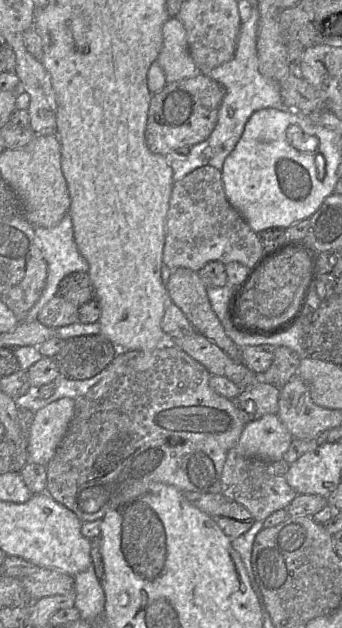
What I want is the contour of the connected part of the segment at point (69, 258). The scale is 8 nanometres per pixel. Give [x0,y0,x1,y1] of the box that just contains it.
[25,213,89,322]

